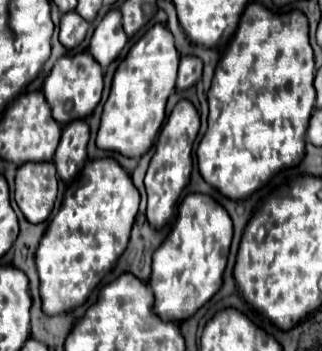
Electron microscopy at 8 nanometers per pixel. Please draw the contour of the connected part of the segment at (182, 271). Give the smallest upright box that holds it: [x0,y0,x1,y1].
[149,193,231,321]

